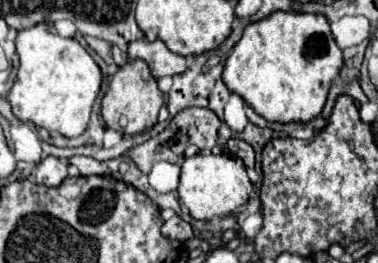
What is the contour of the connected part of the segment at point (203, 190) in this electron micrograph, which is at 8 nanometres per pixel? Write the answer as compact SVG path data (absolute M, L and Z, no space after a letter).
M195 154L181 164L181 182L177 191L179 202L187 206L195 220L213 220L239 210L247 202L251 186L253 184L249 182L245 166L239 158L229 154Z

